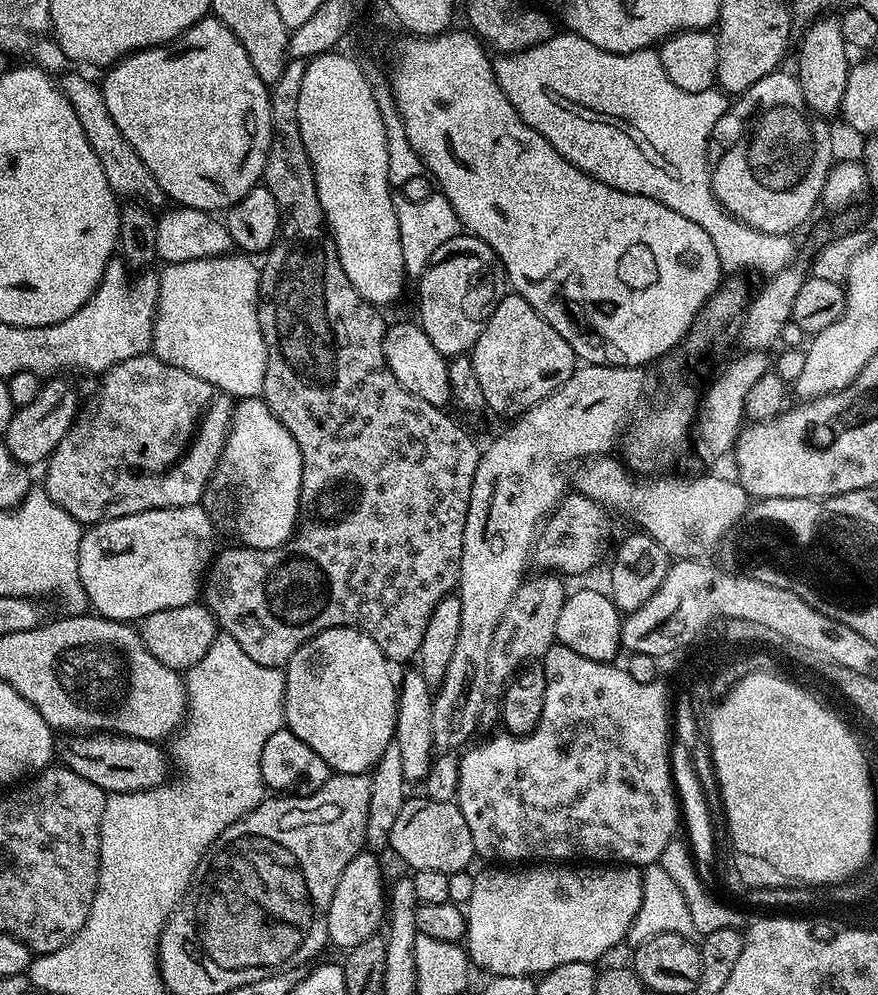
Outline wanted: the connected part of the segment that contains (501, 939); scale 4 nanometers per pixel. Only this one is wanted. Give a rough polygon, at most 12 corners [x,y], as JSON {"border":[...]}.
{"border":[[492,866],[466,905],[489,977],[596,962],[636,866]]}

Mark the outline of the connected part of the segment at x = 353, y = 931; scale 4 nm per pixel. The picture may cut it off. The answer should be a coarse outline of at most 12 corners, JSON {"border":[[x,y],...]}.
{"border":[[360,851],[342,870],[328,911],[341,950],[386,920],[380,864]]}

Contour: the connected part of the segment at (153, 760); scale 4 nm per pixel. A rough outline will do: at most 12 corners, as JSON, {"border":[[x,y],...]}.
{"border":[[76,734],[63,767],[105,794],[169,779],[161,745]]}

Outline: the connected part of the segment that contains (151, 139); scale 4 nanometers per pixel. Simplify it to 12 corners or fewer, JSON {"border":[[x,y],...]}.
{"border":[[221,20],[131,53],[102,91],[181,208],[261,183],[270,88]]}

